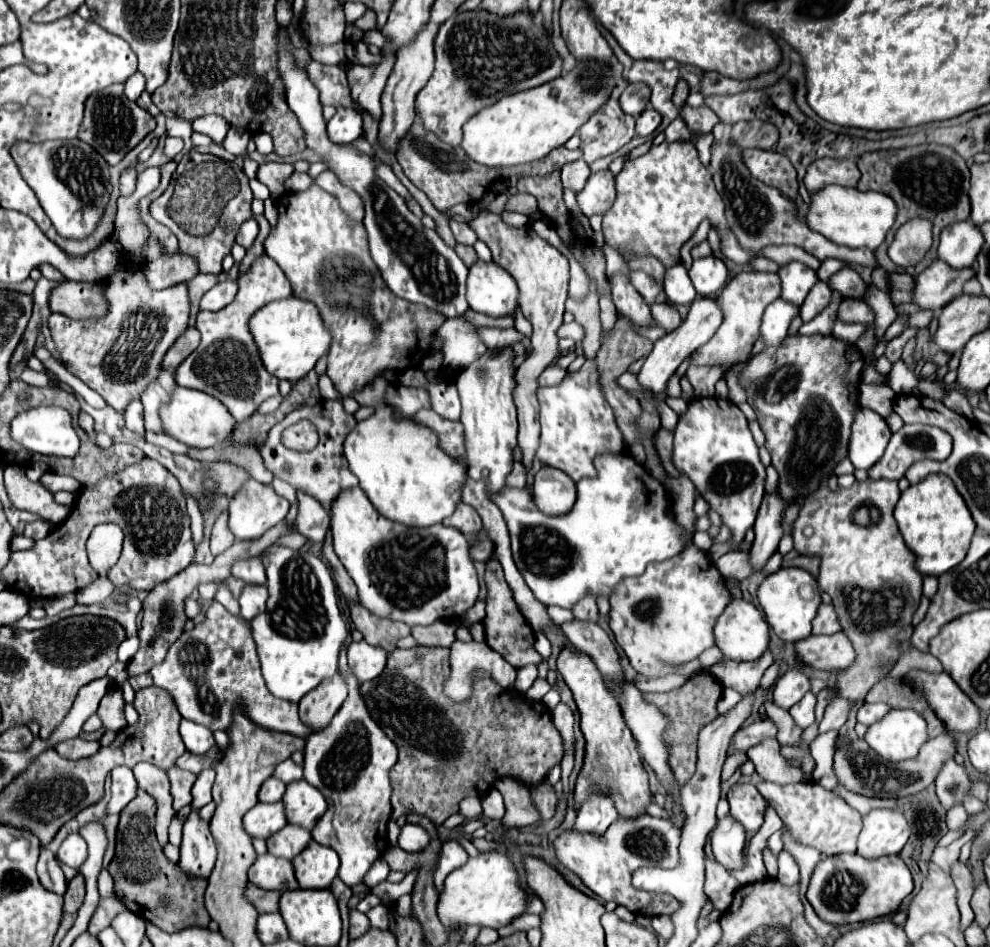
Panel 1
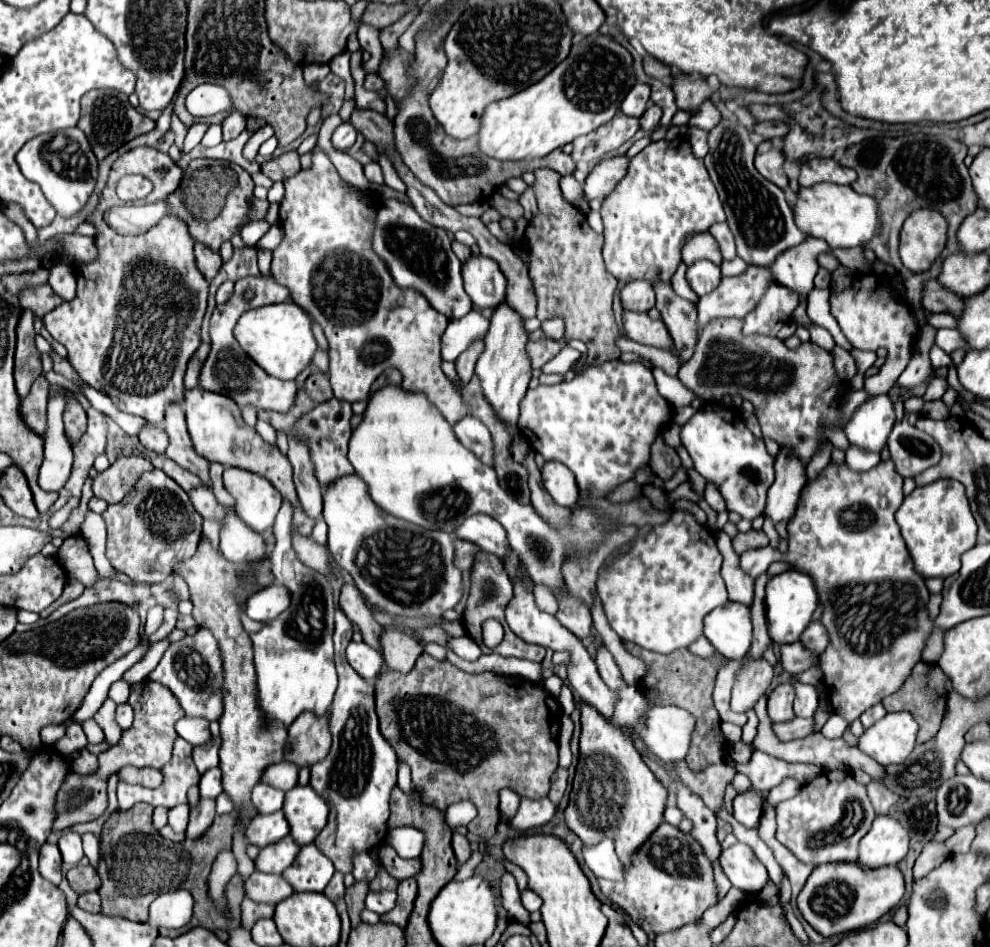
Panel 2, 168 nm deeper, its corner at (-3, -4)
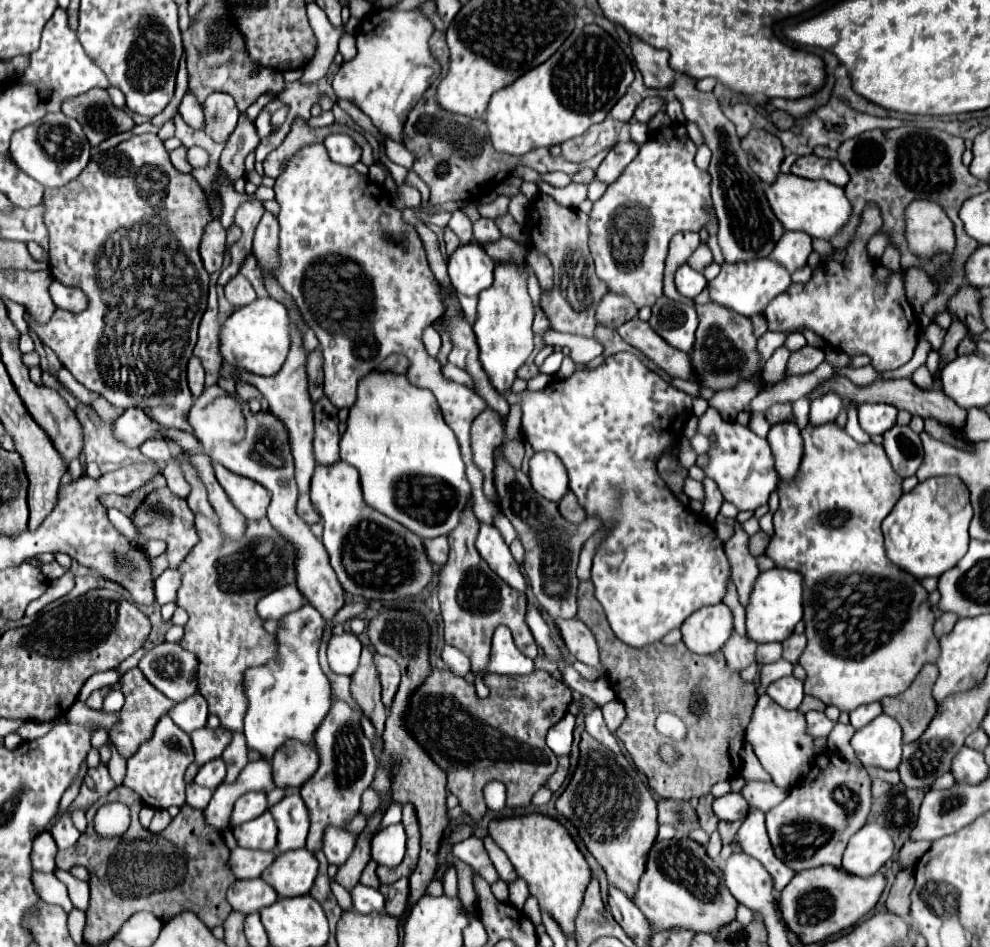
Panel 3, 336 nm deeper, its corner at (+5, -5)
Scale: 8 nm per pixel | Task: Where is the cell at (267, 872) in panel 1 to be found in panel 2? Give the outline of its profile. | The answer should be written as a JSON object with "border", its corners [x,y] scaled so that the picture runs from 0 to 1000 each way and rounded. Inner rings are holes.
{"border":[[[257,920],[248,928],[246,941],[248,941],[248,947],[253,947],[255,951],[273,954],[273,956],[279,956],[297,943],[293,932],[285,924],[263,922],[263,920]]]}

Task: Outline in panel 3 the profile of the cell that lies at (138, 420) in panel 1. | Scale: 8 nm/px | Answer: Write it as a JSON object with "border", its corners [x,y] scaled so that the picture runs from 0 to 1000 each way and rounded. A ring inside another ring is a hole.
{"border":[[[147,465],[147,467],[141,471],[141,477],[143,477],[147,484],[152,484],[152,486],[164,490],[164,492],[176,486],[176,477],[174,477],[174,473],[172,473],[166,465]]]}

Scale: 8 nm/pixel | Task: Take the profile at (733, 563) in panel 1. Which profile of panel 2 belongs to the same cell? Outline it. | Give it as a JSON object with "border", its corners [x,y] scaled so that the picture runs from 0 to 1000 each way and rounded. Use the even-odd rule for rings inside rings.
{"border":[[[899,485],[873,499],[861,497],[855,489],[836,489],[830,499],[812,514],[804,542],[796,550],[796,582],[790,586],[780,578],[770,578],[747,586],[747,597],[758,609],[766,609],[782,592],[792,592],[822,611],[826,633],[832,641],[830,660],[838,671],[838,681],[828,692],[828,706],[842,751],[857,763],[913,723],[943,664],[943,656],[935,643],[939,626],[933,609],[923,603],[923,595],[903,550],[903,542],[913,527],[911,508],[913,504],[909,504]]]}

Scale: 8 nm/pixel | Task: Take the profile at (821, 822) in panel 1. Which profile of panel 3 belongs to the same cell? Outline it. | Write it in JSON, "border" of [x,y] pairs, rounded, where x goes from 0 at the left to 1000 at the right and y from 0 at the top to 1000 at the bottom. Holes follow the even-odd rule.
{"border":[[[832,794],[828,798],[830,800],[826,800],[822,807],[824,811],[820,811],[796,836],[794,845],[774,857],[774,874],[776,874],[780,895],[782,895],[784,904],[804,921],[832,914],[832,912],[848,917],[851,914],[851,902],[857,893],[859,883],[863,883],[875,870],[875,864],[879,860],[881,841],[879,841],[879,819],[875,817],[875,813],[857,807],[846,796],[840,796],[840,794]]]}

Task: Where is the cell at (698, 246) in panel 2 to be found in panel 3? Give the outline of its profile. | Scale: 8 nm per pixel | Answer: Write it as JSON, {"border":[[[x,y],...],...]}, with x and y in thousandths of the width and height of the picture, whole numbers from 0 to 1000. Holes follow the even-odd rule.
{"border":[[[707,258],[707,260],[701,264],[701,268],[695,272],[693,279],[699,281],[701,285],[709,287],[715,279],[719,279],[719,266],[717,266],[717,262],[715,262],[713,258]]]}

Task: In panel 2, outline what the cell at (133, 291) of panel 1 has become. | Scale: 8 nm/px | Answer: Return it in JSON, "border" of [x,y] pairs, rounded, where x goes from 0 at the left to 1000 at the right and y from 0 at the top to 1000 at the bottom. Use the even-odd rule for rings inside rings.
{"border":[[[137,155],[125,164],[121,164],[113,178],[109,193],[103,202],[103,208],[99,212],[99,219],[95,225],[87,231],[97,240],[97,263],[99,271],[91,278],[81,278],[75,282],[77,297],[79,297],[79,312],[73,318],[63,320],[55,328],[42,335],[44,345],[48,352],[67,366],[69,381],[73,388],[81,394],[81,398],[95,411],[107,415],[113,419],[113,423],[127,436],[141,438],[152,447],[164,449],[168,428],[186,426],[186,396],[188,385],[194,377],[194,373],[202,366],[202,345],[208,331],[208,318],[210,318],[210,297],[200,286],[198,273],[196,273],[196,252],[190,244],[188,233],[184,233],[178,227],[166,227],[154,242],[149,242],[143,248],[137,250],[123,250],[115,246],[103,231],[105,223],[117,216],[123,216],[123,210],[117,206],[117,193],[121,187],[129,183],[139,183],[154,191],[156,200],[143,214],[156,214],[156,212],[168,212],[170,206],[174,206],[180,195],[184,193],[186,178],[180,176],[170,162],[164,162],[156,155]]]}

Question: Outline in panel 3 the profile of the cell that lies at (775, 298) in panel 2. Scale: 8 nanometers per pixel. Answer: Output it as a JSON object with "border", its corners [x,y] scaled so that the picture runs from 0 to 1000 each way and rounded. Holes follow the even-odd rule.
{"border":[[[877,215],[871,230],[873,230],[873,234],[869,237],[865,253],[861,256],[859,262],[844,264],[842,270],[838,270],[834,277],[828,277],[828,281],[822,285],[818,298],[800,300],[792,310],[784,313],[774,323],[770,334],[776,340],[776,348],[804,351],[808,344],[814,344],[816,348],[824,351],[834,361],[838,361],[840,365],[848,367],[855,374],[875,374],[875,376],[879,376],[881,378],[879,384],[885,391],[895,393],[895,391],[905,391],[905,389],[913,386],[915,382],[919,382],[919,378],[923,376],[923,367],[927,363],[925,355],[927,355],[929,344],[927,344],[927,338],[925,338],[925,332],[923,332],[921,323],[915,317],[911,287],[901,287],[901,285],[893,283],[891,279],[883,277],[875,266],[877,251],[881,247],[885,247],[887,241],[891,239],[889,222],[883,215]]]}

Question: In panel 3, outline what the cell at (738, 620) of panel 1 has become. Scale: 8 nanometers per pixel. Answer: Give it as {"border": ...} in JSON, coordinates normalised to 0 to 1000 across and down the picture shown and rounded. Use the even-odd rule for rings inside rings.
{"border":[[[733,638],[703,644],[689,659],[689,674],[695,686],[703,691],[721,691],[729,686],[731,676],[741,667],[741,653]]]}

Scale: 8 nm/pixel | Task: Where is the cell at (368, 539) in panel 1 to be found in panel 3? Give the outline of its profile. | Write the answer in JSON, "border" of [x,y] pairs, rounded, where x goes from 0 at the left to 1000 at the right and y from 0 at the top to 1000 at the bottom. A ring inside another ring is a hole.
{"border":[[[339,488],[335,492],[319,492],[319,498],[315,503],[315,517],[313,517],[315,532],[319,541],[323,543],[323,549],[327,553],[325,572],[333,585],[333,596],[345,617],[345,621],[354,627],[368,629],[370,634],[384,634],[384,636],[398,636],[398,634],[410,634],[420,631],[426,627],[426,623],[434,617],[436,608],[440,606],[438,596],[430,587],[428,572],[424,566],[416,564],[412,558],[408,558],[404,551],[390,547],[382,539],[374,536],[366,526],[364,505],[362,496],[349,488]]]}

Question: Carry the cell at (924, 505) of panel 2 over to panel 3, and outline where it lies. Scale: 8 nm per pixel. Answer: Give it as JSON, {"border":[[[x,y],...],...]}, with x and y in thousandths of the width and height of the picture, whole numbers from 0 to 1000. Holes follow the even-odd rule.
{"border":[[[937,505],[905,530],[901,541],[891,551],[891,562],[895,568],[897,589],[919,604],[923,610],[931,612],[937,608],[949,608],[976,585],[978,581],[978,553],[982,547],[982,534],[978,528],[978,517],[968,505]]]}

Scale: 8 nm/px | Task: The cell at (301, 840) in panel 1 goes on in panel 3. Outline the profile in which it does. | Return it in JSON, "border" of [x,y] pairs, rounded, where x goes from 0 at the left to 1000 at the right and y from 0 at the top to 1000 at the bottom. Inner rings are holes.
{"border":[[[236,895],[232,904],[232,917],[238,923],[238,927],[261,927],[265,921],[277,910],[277,900],[267,898],[248,898],[248,895]]]}

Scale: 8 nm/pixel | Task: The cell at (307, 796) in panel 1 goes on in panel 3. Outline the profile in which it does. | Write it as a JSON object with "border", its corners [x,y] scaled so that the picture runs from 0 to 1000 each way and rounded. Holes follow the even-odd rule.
{"border":[[[291,836],[281,849],[273,853],[281,870],[281,893],[279,900],[291,900],[299,895],[307,895],[311,874],[313,874],[313,860],[307,851],[307,845],[301,836]]]}

